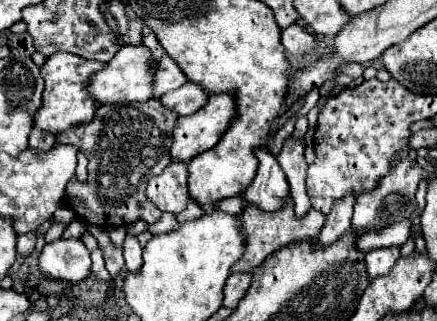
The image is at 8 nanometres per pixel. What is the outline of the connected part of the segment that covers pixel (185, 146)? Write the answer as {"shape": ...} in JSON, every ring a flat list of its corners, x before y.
{"shape":[[221,92,221,94,213,94,209,98,209,102,201,110,197,110,195,114,181,116,177,120,177,126,175,126,175,132,173,132,171,158,181,160,181,162,189,162,197,154,205,152,205,150,211,150,221,140,221,136,227,132,231,122,235,120,235,112,237,112,235,92]]}

